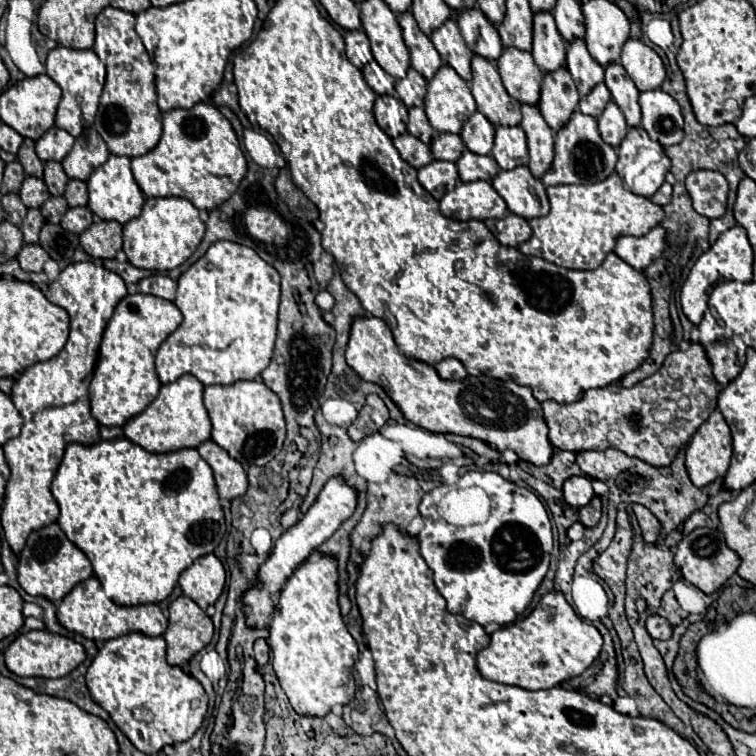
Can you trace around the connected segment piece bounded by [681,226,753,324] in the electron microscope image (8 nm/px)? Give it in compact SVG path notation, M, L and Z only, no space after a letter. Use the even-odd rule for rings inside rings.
M733 226L727 232L723 232L717 242L695 262L695 266L689 272L687 282L681 288L681 308L683 314L693 322L699 324L705 310L707 300L715 284L727 282L727 280L739 280L739 282L751 282L753 280L753 248L747 240L747 232L743 226Z

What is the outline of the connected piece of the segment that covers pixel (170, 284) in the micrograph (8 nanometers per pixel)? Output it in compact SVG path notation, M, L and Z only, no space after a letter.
M153 274L149 278L143 278L137 282L137 290L141 294L153 294L165 300L175 300L175 292L177 292L177 282L171 280L169 276L163 274Z

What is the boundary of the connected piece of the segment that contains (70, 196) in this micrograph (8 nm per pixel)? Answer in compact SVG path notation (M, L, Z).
M69 180L65 190L65 200L69 206L87 206L87 182L83 180Z

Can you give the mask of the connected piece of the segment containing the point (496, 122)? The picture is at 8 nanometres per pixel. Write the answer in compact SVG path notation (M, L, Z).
M473 56L471 70L471 92L477 102L477 110L493 126L517 126L521 122L521 106L507 94L497 66L481 56Z

